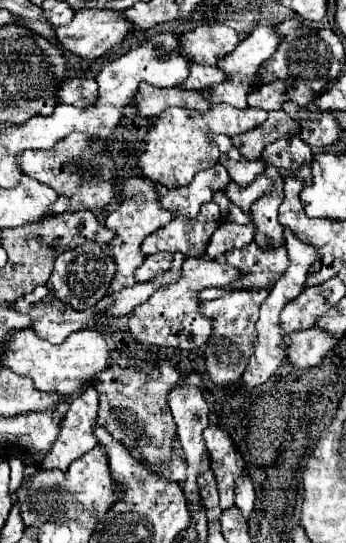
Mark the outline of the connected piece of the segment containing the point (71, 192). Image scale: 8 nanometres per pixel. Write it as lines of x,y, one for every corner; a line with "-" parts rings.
69,133
61,143
57,143
51,151
25,151
19,155
21,169
37,179
39,183
55,189
59,193
57,203
49,209
51,213
71,213
81,209
105,207
113,199
111,179
115,175
115,163
107,161
105,151
89,151
85,147
85,139
93,139
81,133

